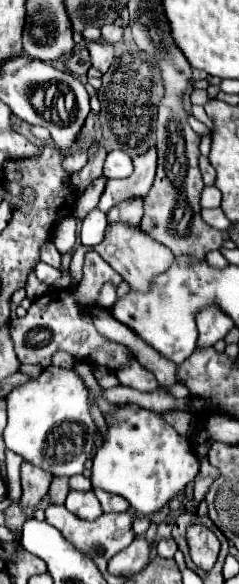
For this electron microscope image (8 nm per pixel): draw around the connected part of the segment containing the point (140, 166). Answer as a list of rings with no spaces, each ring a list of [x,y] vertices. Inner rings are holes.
[[[148,150],[142,156],[134,158],[134,172],[124,180],[108,180],[104,194],[98,202],[98,210],[108,212],[112,206],[132,198],[144,198],[154,182],[156,174],[156,150]]]

